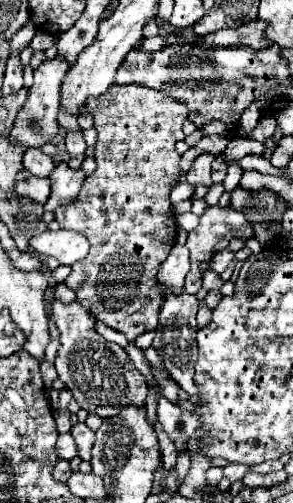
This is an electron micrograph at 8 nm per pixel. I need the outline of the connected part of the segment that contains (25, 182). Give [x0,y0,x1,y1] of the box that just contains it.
[16,171,50,203]

